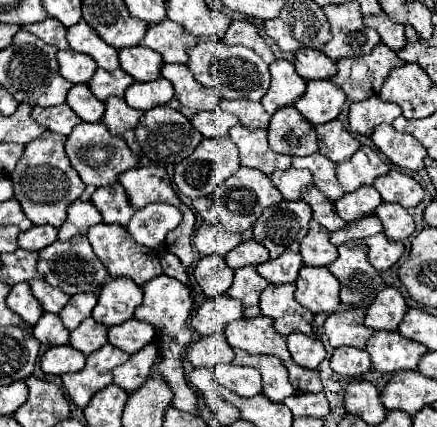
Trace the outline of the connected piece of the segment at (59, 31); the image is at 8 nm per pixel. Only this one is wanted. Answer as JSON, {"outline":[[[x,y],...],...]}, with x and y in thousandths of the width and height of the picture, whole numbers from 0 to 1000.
{"outline":[[[108,40],[94,54],[76,54],[76,59],[57,59],[57,73],[85,82],[94,96],[103,96],[108,105],[126,105],[130,115],[158,115],[153,101],[153,68],[121,40]]]}

